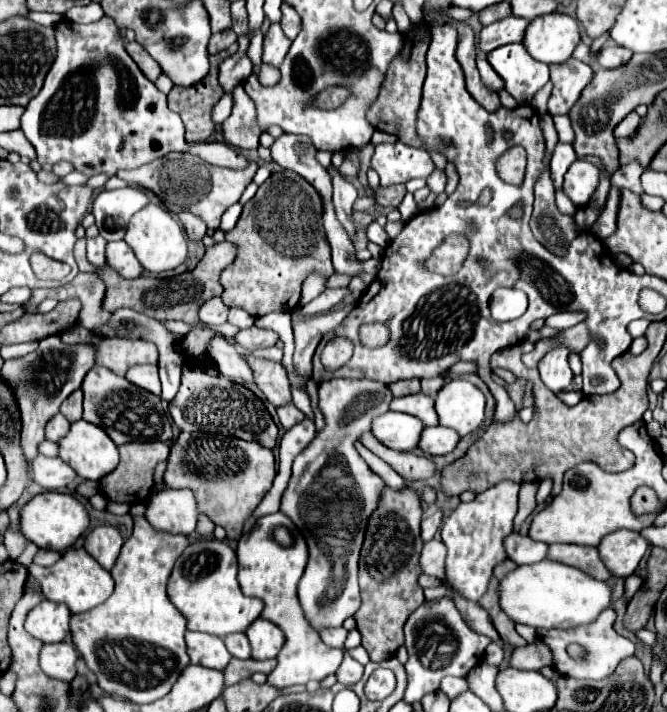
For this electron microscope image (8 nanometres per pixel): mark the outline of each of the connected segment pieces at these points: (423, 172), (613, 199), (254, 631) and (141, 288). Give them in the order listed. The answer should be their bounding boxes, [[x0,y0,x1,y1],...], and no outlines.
[[371,141,435,186],[591,189,619,241],[245,619,285,661],[75,239,237,323]]

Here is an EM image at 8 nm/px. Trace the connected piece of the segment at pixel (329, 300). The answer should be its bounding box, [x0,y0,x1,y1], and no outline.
[301,288,348,314]

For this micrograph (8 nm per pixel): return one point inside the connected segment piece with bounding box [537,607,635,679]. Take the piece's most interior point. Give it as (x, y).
(604, 648)

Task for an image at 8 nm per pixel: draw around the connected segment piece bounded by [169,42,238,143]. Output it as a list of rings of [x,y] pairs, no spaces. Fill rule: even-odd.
[[[238,43],[232,44],[229,49],[221,51],[221,53],[215,53],[215,55],[209,55],[209,73],[205,79],[201,79],[199,83],[191,85],[191,87],[173,87],[169,91],[169,107],[181,115],[183,123],[185,123],[185,139],[187,143],[197,143],[197,141],[205,141],[209,139],[213,133],[215,133],[215,125],[211,121],[211,107],[221,99],[223,95],[223,89],[219,87],[219,81],[217,81],[217,67],[223,59],[231,57],[235,51],[238,50]]]

